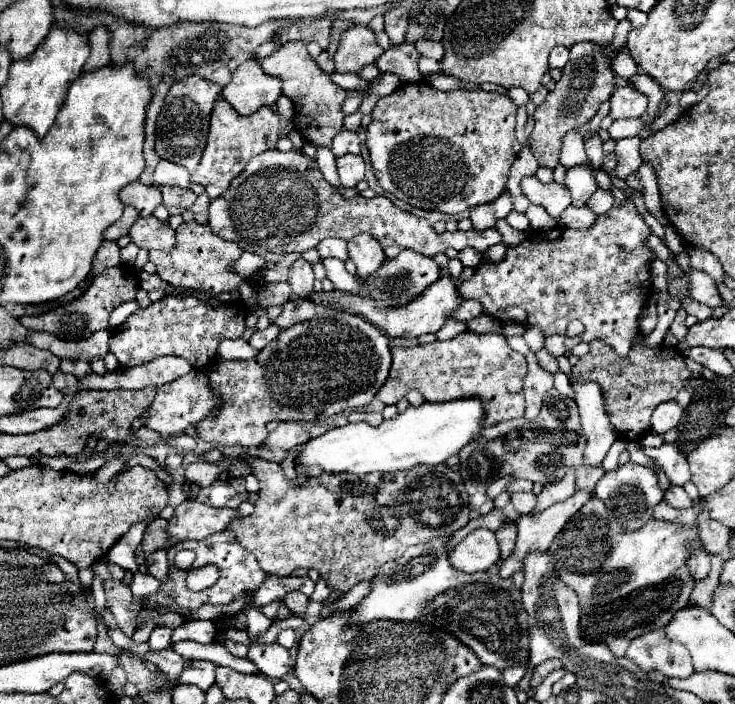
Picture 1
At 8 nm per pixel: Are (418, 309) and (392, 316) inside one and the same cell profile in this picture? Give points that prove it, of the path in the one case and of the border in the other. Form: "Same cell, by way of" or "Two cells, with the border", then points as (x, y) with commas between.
Same cell, by way of (406, 319)

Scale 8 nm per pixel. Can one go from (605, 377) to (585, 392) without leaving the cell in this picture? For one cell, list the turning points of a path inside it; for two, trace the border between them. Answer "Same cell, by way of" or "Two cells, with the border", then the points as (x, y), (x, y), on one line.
Two cells, with the border (571, 375), (575, 376), (577, 380), (583, 380), (583, 382), (593, 381), (598, 384), (604, 396), (605, 410), (619, 436)

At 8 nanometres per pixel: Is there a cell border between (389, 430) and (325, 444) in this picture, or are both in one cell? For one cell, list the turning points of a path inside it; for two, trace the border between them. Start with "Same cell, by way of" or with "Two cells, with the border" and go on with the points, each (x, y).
Same cell, by way of (358, 445)

